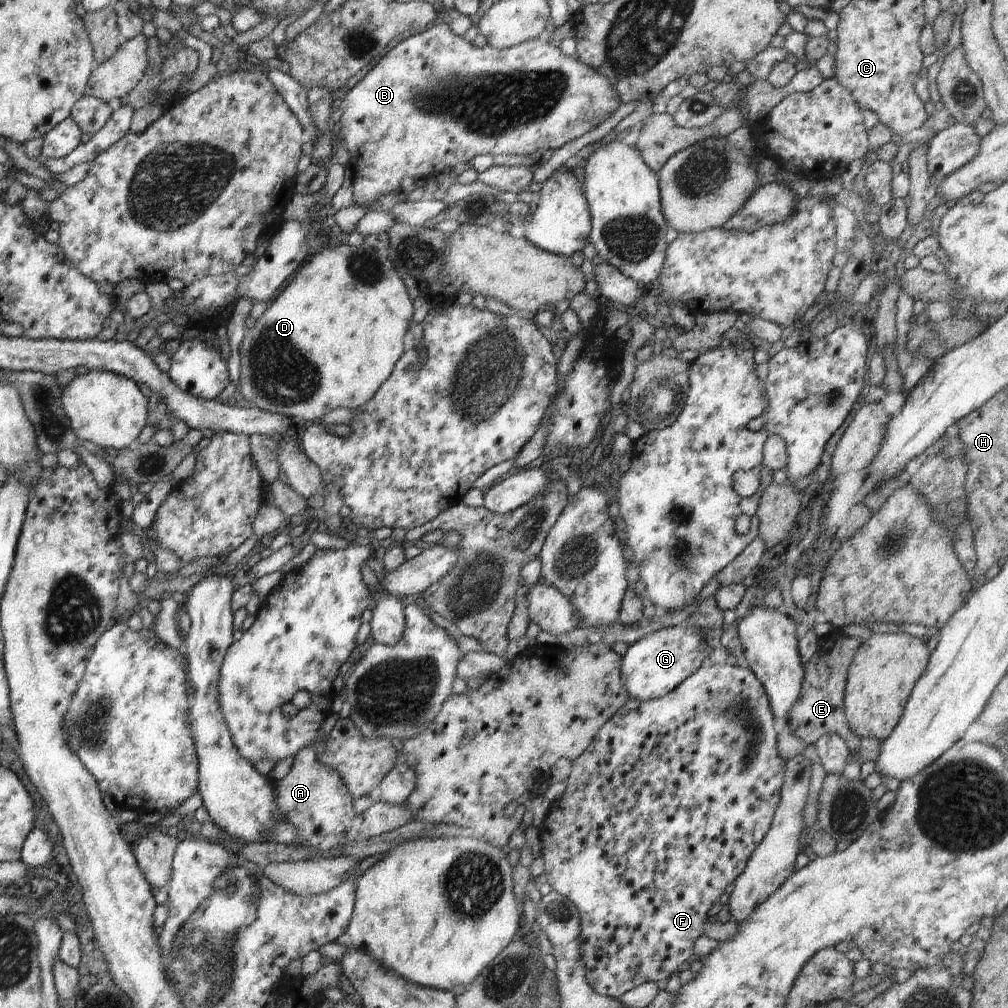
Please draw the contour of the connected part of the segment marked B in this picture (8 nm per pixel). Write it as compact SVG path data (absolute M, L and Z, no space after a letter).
M436 22L426 31L416 36L410 36L407 40L402 40L400 44L394 46L390 52L377 62L376 66L346 94L342 100L340 109L342 116L337 125L344 147L350 152L349 165L354 170L355 180L352 184L354 188L354 202L352 206L368 207L374 204L378 198L398 192L401 190L402 180L406 177L414 179L434 178L436 174L441 174L444 168L454 169L457 164L467 163L479 155L497 156L501 154L530 155L538 150L556 150L571 141L581 138L584 134L596 129L602 122L605 122L612 113L616 112L622 104L620 94L616 88L608 82L606 76L602 76L598 70L583 64L580 60L564 55L558 45L544 41L542 37L522 42L516 46L506 48L506 50L496 50L490 46L477 48L472 43L466 42L461 36L456 36L445 23Z

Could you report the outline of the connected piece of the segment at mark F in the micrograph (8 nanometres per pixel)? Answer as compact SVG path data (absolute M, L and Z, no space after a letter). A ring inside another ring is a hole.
M705 662L692 674L688 676L680 686L676 686L672 692L662 696L661 698L638 702L638 700L630 699L624 706L622 706L610 720L608 720L594 738L594 741L588 746L588 749L581 755L572 761L572 772L568 779L565 781L566 790L564 791L564 796L559 799L559 801L553 804L550 814L544 818L544 822L537 827L538 837L540 842L543 844L541 857L544 860L544 873L547 875L548 884L552 888L552 891L568 898L576 910L578 910L580 916L580 936L578 936L578 946L580 948L580 958L582 958L582 964L585 968L585 978L588 985L597 994L604 997L618 999L622 994L629 992L631 989L636 988L640 984L646 982L660 982L660 980L666 980L666 978L671 978L675 974L678 974L683 967L688 964L690 957L694 955L694 943L700 936L703 935L703 927L708 921L708 911L719 902L722 894L725 893L726 888L736 881L736 878L740 877L740 874L744 872L748 860L752 857L752 854L756 851L756 848L760 845L760 842L764 839L764 836L768 833L771 828L772 820L774 819L774 814L781 798L781 789L783 786L784 770L786 770L786 760L778 754L778 748L776 748L776 730L774 730L774 716L770 708L770 704L762 684L758 681L758 678L754 675L751 669L748 667L742 668L738 665L731 664L712 664L710 662Z

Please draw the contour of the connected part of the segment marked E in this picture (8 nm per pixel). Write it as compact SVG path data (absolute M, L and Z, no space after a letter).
M834 632L818 639L818 648L814 657L806 664L804 682L800 698L792 710L788 712L789 730L808 745L814 745L826 734L840 736L852 754L863 754L865 761L876 763L882 741L876 738L860 738L856 736L846 721L844 715L844 692L847 684L847 674L852 660L863 644L862 639L851 638Z

